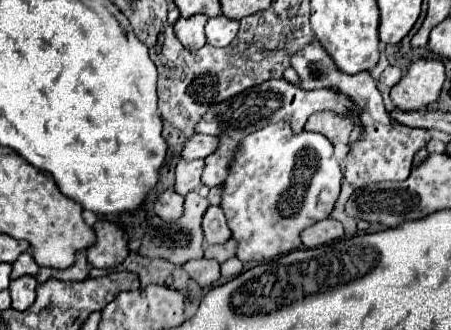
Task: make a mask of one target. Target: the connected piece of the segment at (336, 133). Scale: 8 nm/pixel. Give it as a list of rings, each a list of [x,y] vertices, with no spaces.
[[[319,111],[309,117],[303,131],[315,131],[315,133],[325,135],[333,143],[333,147],[339,155],[339,153],[347,153],[353,129],[355,129],[355,125],[345,115],[337,115],[331,111]]]

